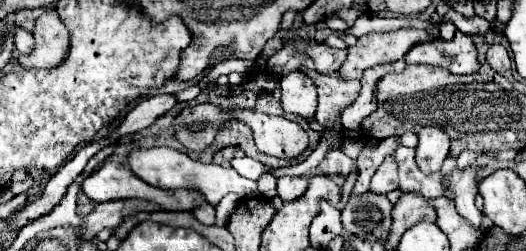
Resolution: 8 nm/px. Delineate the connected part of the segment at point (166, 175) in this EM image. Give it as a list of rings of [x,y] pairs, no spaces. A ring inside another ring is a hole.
[[[152,147],[152,149],[132,149],[128,153],[128,165],[130,169],[146,183],[160,187],[160,189],[198,189],[200,193],[206,195],[206,201],[216,207],[220,203],[220,199],[226,193],[236,193],[238,197],[248,197],[248,195],[258,195],[258,187],[256,181],[244,179],[240,177],[232,167],[224,169],[220,165],[204,165],[200,161],[190,159],[186,153],[180,153],[176,149],[170,147]]]

